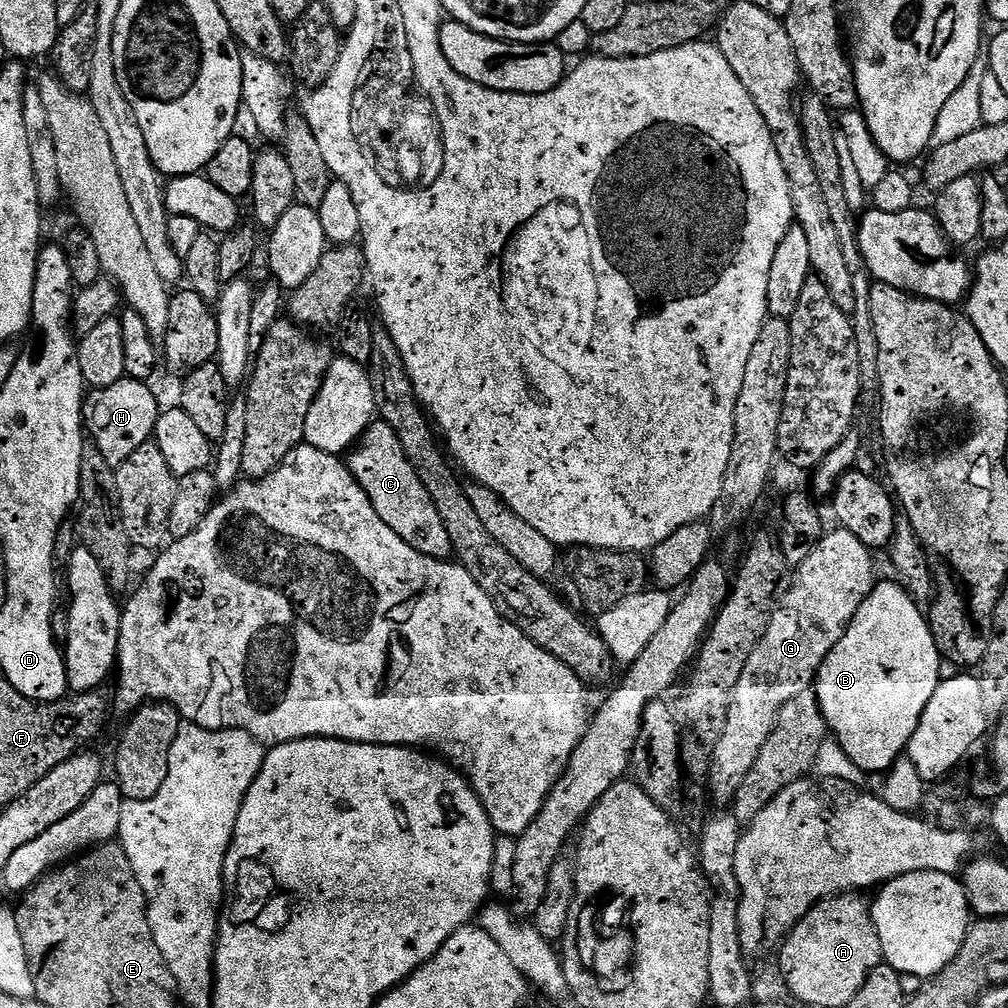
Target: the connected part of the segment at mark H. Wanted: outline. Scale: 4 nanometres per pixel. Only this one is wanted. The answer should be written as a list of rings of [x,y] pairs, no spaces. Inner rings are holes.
[[[127,378],[114,382],[114,386],[97,388],[87,393],[84,402],[84,426],[91,443],[102,452],[102,458],[111,468],[118,469],[138,446],[149,443],[156,431],[162,405],[143,380]]]

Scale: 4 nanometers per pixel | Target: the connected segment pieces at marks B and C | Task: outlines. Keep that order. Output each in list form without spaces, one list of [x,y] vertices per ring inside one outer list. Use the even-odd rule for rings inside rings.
[[[881,579],[872,587],[866,602],[862,602],[862,606],[858,606],[858,614],[854,614],[846,634],[842,634],[838,646],[834,646],[834,650],[830,650],[830,654],[824,659],[824,665],[820,667],[820,672],[814,681],[814,691],[820,703],[824,720],[828,723],[829,733],[834,737],[836,743],[842,746],[842,750],[846,750],[850,762],[857,764],[866,774],[872,774],[872,772],[883,774],[891,768],[894,761],[905,755],[911,736],[918,729],[923,711],[926,710],[927,703],[930,702],[935,688],[939,686],[942,679],[942,657],[938,646],[934,642],[934,634],[928,625],[927,615],[922,611],[921,605],[913,600],[911,594],[904,589],[903,584],[895,579],[892,580]]]
[[[377,419],[368,425],[358,446],[351,449],[346,463],[354,474],[356,484],[362,486],[366,498],[370,498],[370,506],[374,506],[378,518],[382,518],[382,522],[386,522],[386,526],[390,526],[390,530],[406,542],[406,546],[414,546],[418,554],[435,560],[453,559],[450,534],[446,534],[446,526],[442,526],[438,506],[434,506],[430,490],[422,486],[422,478],[414,474],[414,466],[410,466],[402,450],[402,442],[398,442],[398,434],[394,434],[386,421]]]

